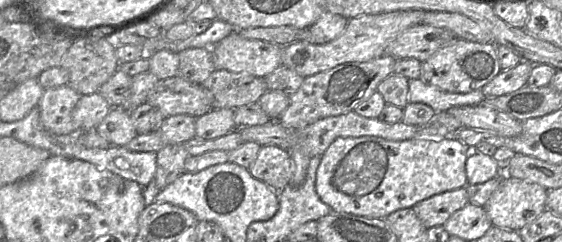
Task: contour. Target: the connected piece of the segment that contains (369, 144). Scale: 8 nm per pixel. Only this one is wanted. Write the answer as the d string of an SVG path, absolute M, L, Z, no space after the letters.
M377 136L339 137L322 154L316 172L315 190L332 211L367 218L386 218L389 214L412 208L433 195L466 187L466 160L471 152L456 136L443 139L387 140Z

